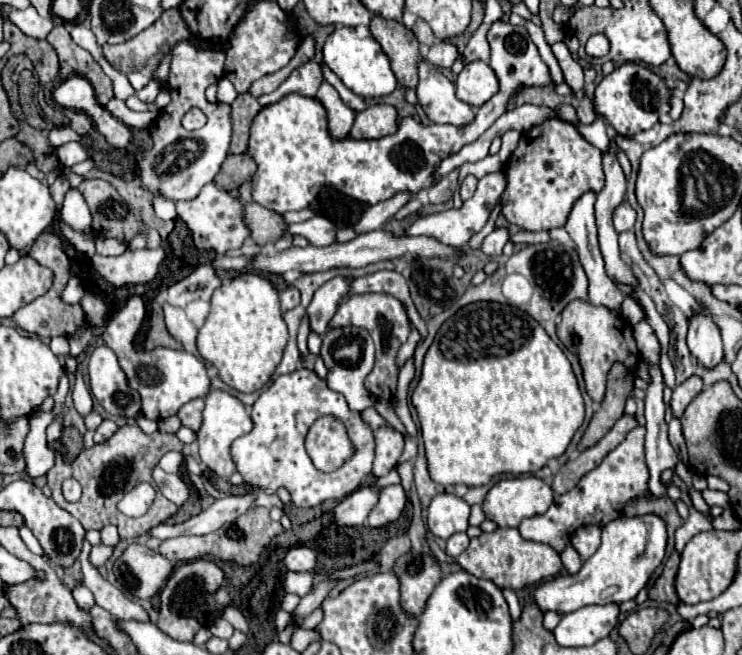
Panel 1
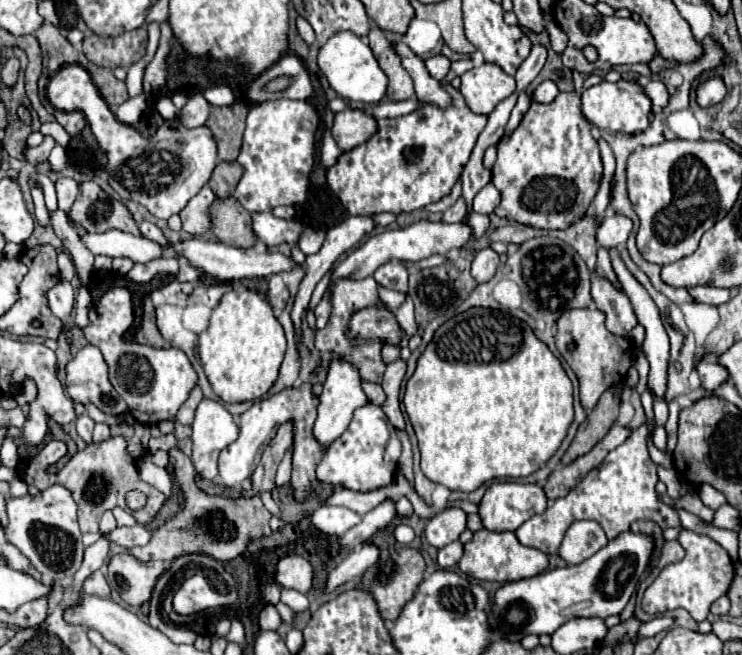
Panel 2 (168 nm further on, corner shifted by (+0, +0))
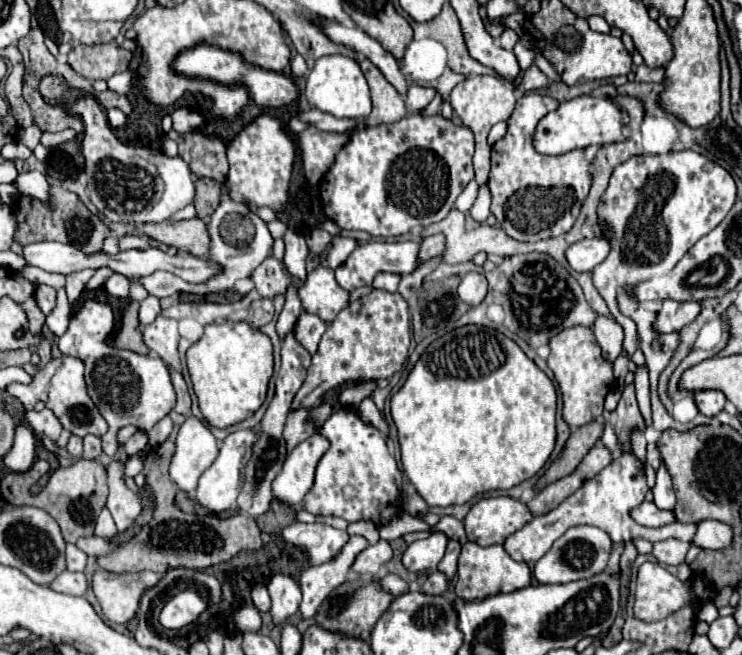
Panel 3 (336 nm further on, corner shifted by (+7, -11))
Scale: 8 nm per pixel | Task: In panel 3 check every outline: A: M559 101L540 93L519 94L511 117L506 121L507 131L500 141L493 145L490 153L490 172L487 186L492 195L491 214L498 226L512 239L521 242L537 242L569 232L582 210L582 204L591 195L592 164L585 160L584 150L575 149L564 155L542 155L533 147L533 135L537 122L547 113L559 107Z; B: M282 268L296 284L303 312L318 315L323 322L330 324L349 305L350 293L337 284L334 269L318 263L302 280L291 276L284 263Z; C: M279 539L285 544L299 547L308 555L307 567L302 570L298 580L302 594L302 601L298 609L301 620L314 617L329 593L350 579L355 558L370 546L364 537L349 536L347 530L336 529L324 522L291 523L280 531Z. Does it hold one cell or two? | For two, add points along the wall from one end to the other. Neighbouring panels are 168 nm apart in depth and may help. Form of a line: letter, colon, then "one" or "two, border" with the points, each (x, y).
A: one
B: one
C: two, border (350, 536), (338, 553), (331, 559), (324, 563), (307, 567)

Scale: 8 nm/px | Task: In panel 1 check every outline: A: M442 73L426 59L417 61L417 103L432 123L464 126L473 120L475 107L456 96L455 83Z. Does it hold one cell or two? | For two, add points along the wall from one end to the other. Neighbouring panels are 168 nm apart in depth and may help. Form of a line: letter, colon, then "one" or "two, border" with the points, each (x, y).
A: one

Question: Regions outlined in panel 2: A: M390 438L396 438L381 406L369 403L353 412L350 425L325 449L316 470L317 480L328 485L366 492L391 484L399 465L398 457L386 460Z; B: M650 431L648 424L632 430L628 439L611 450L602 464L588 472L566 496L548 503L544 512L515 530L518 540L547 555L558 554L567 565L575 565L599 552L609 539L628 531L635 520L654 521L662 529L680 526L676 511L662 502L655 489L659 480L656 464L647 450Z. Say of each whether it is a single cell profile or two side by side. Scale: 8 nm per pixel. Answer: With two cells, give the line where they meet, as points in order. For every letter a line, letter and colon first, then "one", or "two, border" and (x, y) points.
A: one
B: two, border (608, 539), (594, 520), (580, 519), (564, 533), (557, 550), (558, 553)

